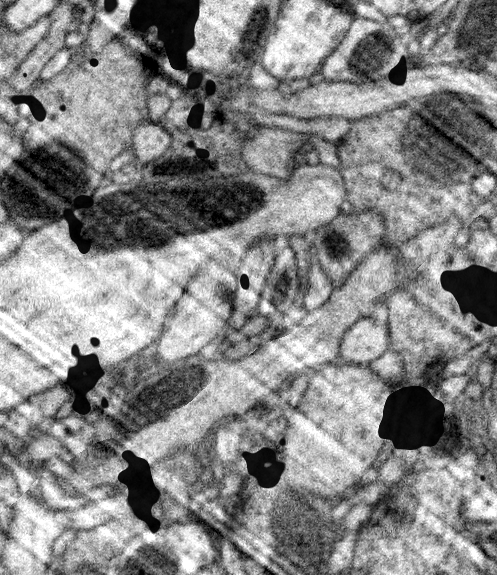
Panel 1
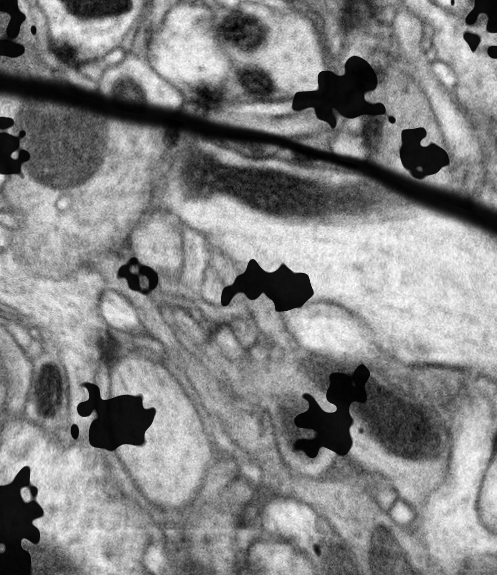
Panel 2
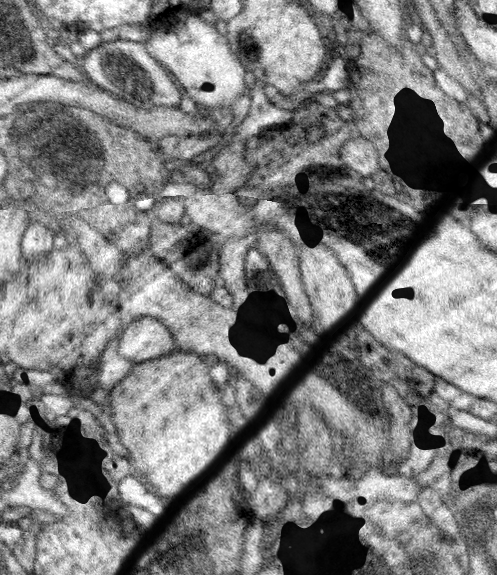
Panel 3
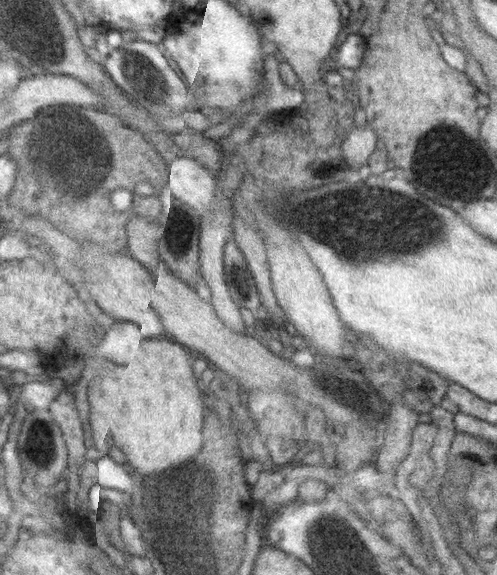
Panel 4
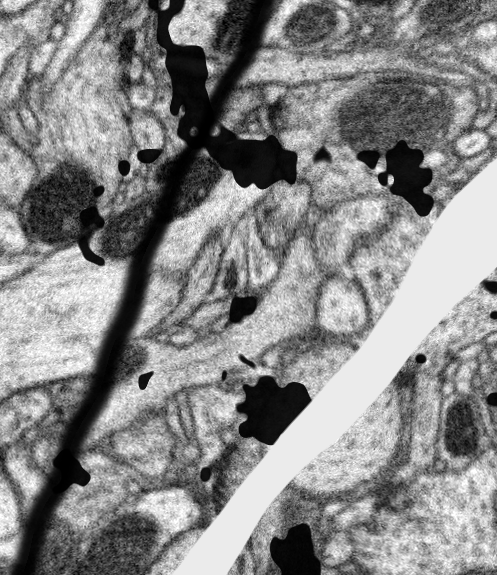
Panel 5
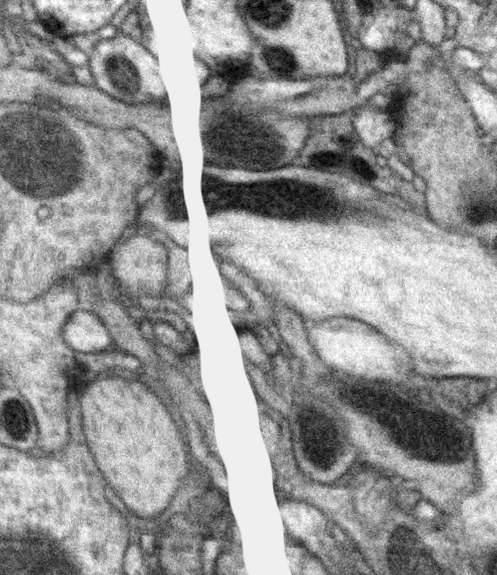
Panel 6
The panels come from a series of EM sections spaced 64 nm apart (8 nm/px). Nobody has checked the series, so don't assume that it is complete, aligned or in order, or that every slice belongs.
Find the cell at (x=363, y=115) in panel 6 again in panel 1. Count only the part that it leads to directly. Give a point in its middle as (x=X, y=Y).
(x=149, y=141)

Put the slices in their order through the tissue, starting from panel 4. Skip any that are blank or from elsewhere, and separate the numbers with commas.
4, 3, 1, 5, 2, 6

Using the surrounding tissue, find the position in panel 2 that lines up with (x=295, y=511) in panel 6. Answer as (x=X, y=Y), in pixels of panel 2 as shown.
(x=284, y=506)

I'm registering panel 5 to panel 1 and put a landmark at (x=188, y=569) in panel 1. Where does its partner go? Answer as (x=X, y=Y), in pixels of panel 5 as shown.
(x=170, y=536)

